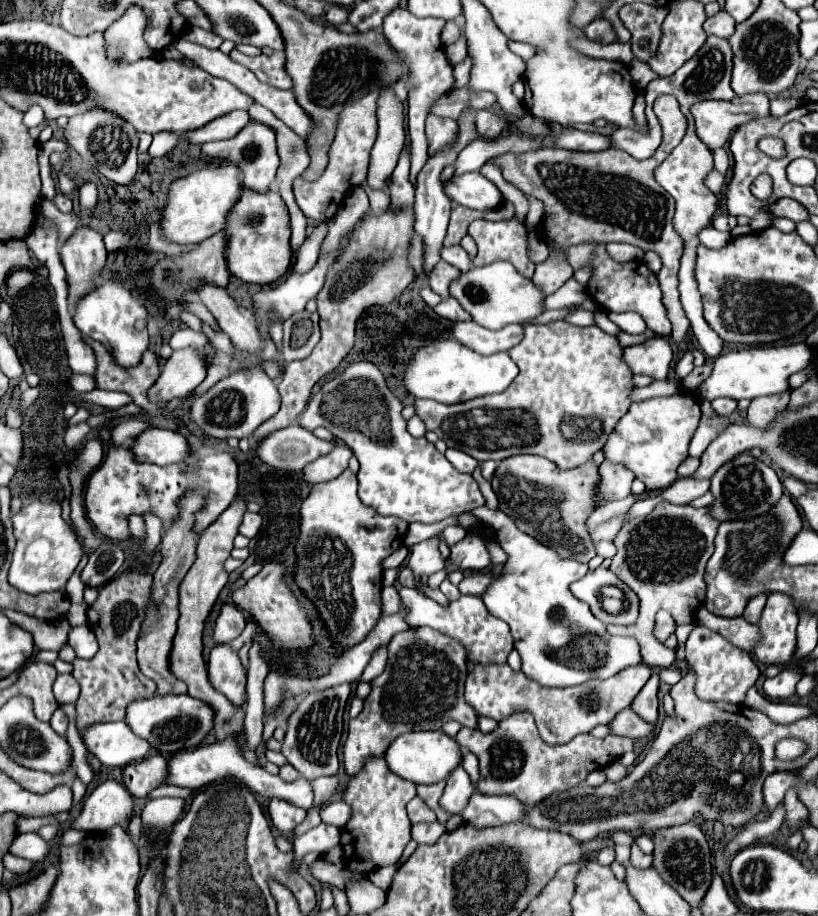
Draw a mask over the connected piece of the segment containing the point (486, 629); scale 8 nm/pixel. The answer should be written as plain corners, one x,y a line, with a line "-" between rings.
401,587
399,595
401,595
403,605
409,609
405,619
411,627
427,625
427,627
433,627
433,629
441,631
443,635
459,641
467,651
467,661
471,661
471,663
481,663
481,665
507,663
507,655
513,649
513,637
509,633
509,627
487,611
487,607
479,595
461,595
459,599
455,599
447,605
447,611
445,611
445,605
437,605
437,601
421,595
417,589

